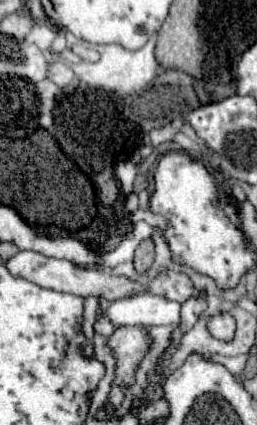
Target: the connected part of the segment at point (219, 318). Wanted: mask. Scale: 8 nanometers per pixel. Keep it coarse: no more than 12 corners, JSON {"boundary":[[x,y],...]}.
{"boundary":[[227,311],[209,317],[207,331],[215,339],[231,339],[235,319]]}

